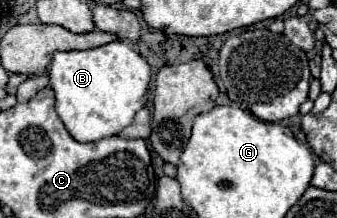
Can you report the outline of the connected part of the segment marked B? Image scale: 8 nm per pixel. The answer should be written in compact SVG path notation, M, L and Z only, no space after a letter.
M116 40L82 52L54 52L48 78L66 130L74 140L88 144L116 136L132 124L134 114L148 100L150 66L128 42Z

